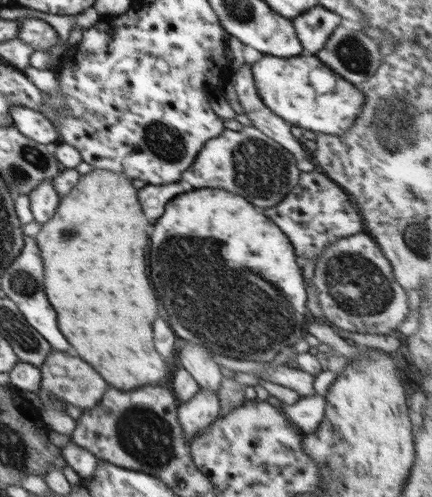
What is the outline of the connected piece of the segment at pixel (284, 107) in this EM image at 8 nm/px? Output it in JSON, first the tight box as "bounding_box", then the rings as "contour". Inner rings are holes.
{"bounding_box":[252,54,362,136],"contour":[[[265,54],[252,64],[252,76],[258,96],[276,116],[312,132],[340,136],[354,124],[358,108],[362,106],[362,94],[350,82],[342,80],[328,66],[318,62],[314,56],[300,54],[296,55],[296,58],[284,58]],[[318,64],[320,64],[320,78],[318,78]]]}

